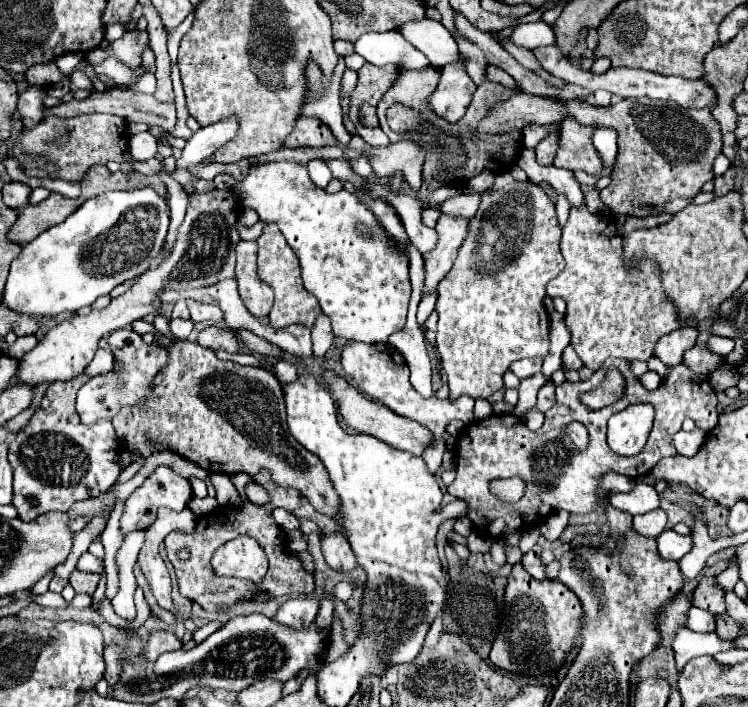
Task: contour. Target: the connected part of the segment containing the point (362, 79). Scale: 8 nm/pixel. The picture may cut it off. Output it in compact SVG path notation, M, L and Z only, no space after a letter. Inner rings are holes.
M366 63L358 71L358 87L351 95L351 106L360 107L362 103L378 105L378 101L392 87L396 77L398 77L396 67L376 67L376 65Z

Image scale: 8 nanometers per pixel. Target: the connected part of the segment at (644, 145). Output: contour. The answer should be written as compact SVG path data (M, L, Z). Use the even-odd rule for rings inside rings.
M520 93L492 109L492 115L480 123L480 131L500 133L530 123L548 125L564 119L576 119L588 127L608 127L618 133L618 161L612 183L600 191L602 203L614 213L646 217L658 213L678 213L700 187L714 177L712 163L722 153L722 131L708 109L686 109L660 99L622 99L608 107L594 107L586 101L564 101L554 97L536 97Z

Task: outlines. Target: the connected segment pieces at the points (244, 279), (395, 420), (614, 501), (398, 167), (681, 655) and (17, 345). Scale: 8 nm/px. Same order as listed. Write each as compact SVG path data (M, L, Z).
M240 241L236 247L236 279L238 292L246 309L252 317L264 319L268 317L274 293L272 289L258 279L256 273L258 259L258 243L256 241Z
M330 371L324 373L324 379L326 379L330 391L334 393L334 399L336 399L338 405L340 405L340 413L342 413L344 421L346 421L350 427L354 427L356 431L368 433L368 435L372 435L372 437L388 443L388 445L394 447L394 449L408 451L408 453L414 453L414 455L424 455L424 451L434 445L434 441L432 441L432 431L428 431L428 429L422 427L420 423L416 423L416 421L412 421L412 419L406 419L406 417L398 417L398 415L394 415L388 407L384 407L384 405L380 405L380 403L376 403L376 401L366 399L358 389L354 389L350 383L346 383L346 379L336 377L336 375L330 373Z
M640 481L636 482L631 492L616 494L608 501L613 507L629 512L633 516L645 514L659 508L660 505L660 498L655 488Z
M354 135L348 149L340 151L340 147L328 147L324 149L324 155L328 159L366 157L378 177L386 177L390 173L402 171L410 189L414 193L420 191L420 185L422 185L420 177L422 177L422 163L424 163L426 149L418 147L412 141L398 141L388 147L374 147L374 145L368 145L360 135Z
M680 629L672 643L678 671L696 655L716 655L720 651L728 651L730 647L730 640L720 639L716 633L696 633L692 629Z
M26 335L26 337L18 337L12 345L8 345L8 355L20 359L24 353L28 353L28 349L32 351L36 347L36 337L34 335Z

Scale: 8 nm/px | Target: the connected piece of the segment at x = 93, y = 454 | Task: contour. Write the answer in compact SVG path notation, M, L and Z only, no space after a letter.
M98 349L92 363L76 377L70 381L56 381L48 387L46 397L40 403L41 408L38 409L36 415L28 421L28 425L18 433L16 441L8 445L8 461L14 469L14 499L12 505L18 509L18 517L24 521L32 521L38 515L44 515L48 511L68 511L72 507L74 501L80 499L90 499L92 493L104 493L108 491L108 487L112 487L120 475L120 468L124 470L131 463L131 456L128 449L125 448L125 462L121 461L119 454L116 463L114 457L120 451L120 441L116 439L116 433L112 431L112 423L98 423L98 427L84 427L80 423L80 417L76 415L74 409L74 399L76 399L76 391L82 387L82 383L86 383L92 375L100 375L104 371L110 371L114 367L114 359L112 353L108 349Z

